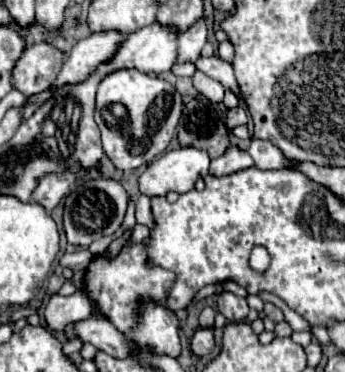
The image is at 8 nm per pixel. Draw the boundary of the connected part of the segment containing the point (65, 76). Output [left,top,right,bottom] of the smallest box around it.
[21,30,127,122]

